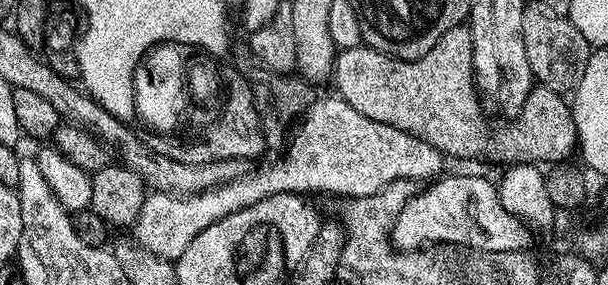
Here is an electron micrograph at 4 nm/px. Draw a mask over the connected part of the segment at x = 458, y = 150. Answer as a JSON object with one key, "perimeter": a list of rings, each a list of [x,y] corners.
{"perimeter":[[[461,25],[450,29],[446,33],[442,33],[442,37],[438,41],[438,45],[434,45],[434,49],[430,49],[430,53],[426,53],[417,59],[396,59],[393,55],[386,53],[378,53],[367,45],[359,47],[345,47],[335,56],[334,68],[332,74],[333,82],[336,81],[335,94],[339,98],[344,99],[354,109],[358,109],[358,113],[362,113],[366,117],[370,117],[374,121],[382,121],[386,125],[390,125],[394,129],[402,129],[411,135],[417,135],[422,139],[434,145],[440,151],[440,154],[445,157],[453,155],[456,159],[476,159],[480,154],[486,155],[492,162],[500,163],[499,165],[511,165],[513,163],[535,163],[537,165],[555,165],[571,160],[577,154],[578,144],[576,142],[576,126],[574,125],[574,117],[572,116],[572,108],[569,100],[565,98],[559,91],[552,91],[549,87],[542,87],[539,85],[533,86],[530,97],[526,97],[526,101],[522,105],[519,115],[511,118],[509,121],[504,121],[501,127],[496,127],[493,131],[487,132],[485,125],[482,123],[480,117],[480,109],[478,101],[480,101],[478,92],[476,90],[476,74],[472,72],[472,33],[467,26]]]}

